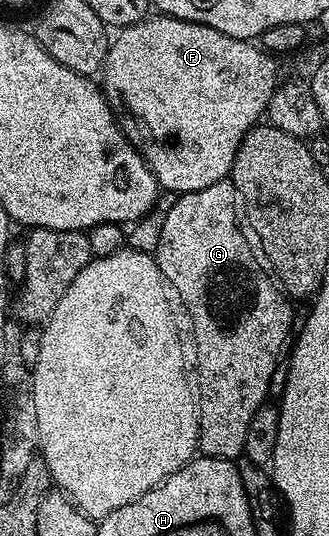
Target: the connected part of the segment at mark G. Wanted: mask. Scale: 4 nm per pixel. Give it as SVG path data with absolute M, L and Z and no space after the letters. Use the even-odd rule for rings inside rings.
M230 178L217 181L217 185L209 185L209 189L197 189L179 195L168 215L163 217L161 241L154 253L161 273L165 273L173 289L177 289L181 301L191 315L191 324L195 327L195 348L199 358L198 450L212 459L232 461L238 460L243 455L245 433L249 433L249 421L253 421L253 413L257 413L257 409L264 406L268 398L273 369L277 369L277 361L289 343L293 314L288 296L280 290L276 280L265 270L253 247L251 252L240 216L239 219L235 216L235 207L237 211L235 186L231 184Z

